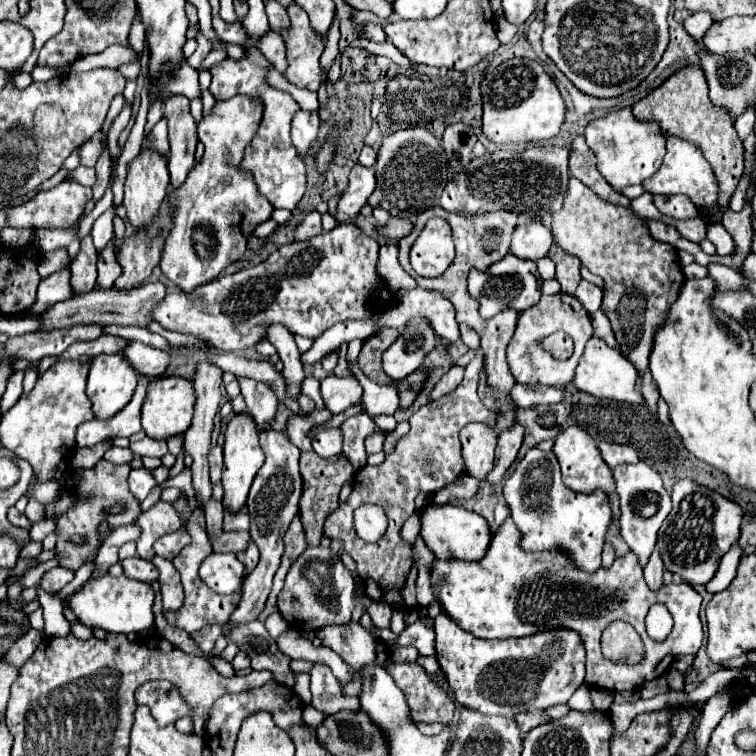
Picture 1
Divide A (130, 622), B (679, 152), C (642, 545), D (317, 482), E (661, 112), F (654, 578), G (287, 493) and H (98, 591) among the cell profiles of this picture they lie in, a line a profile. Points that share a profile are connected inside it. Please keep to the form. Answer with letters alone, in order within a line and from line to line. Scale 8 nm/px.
A H
B
C
D
E
F
G

